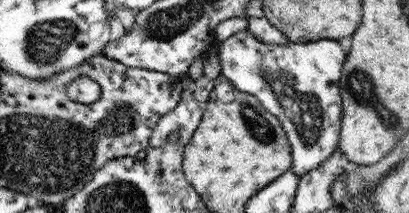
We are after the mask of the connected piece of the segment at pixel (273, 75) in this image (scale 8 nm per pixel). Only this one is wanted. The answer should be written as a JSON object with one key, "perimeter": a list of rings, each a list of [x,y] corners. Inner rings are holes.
{"perimeter":[[[246,28],[218,43],[218,47],[221,75],[236,88],[256,97],[268,112],[278,116],[282,122],[288,142],[292,144],[292,172],[301,177],[327,160],[334,150],[338,150],[343,110],[339,80],[346,62],[346,52],[340,42],[320,39],[311,43],[295,43],[289,40],[286,44],[278,45],[259,40]]]}

